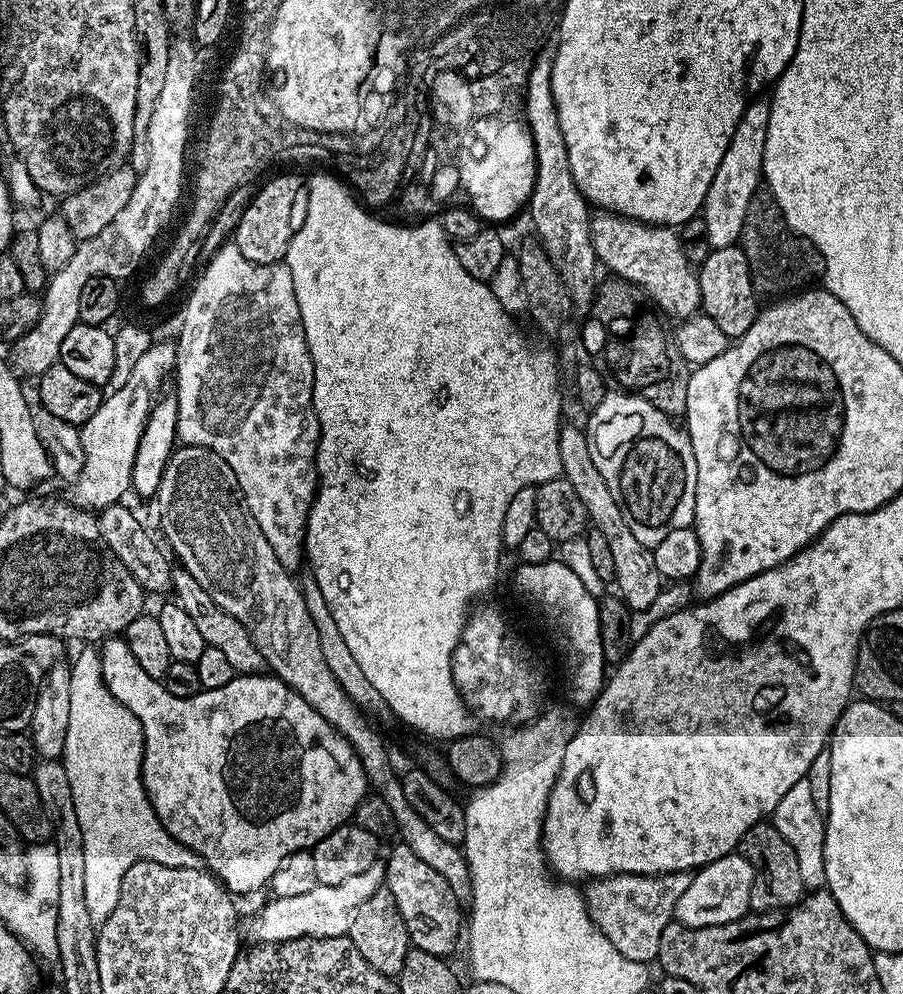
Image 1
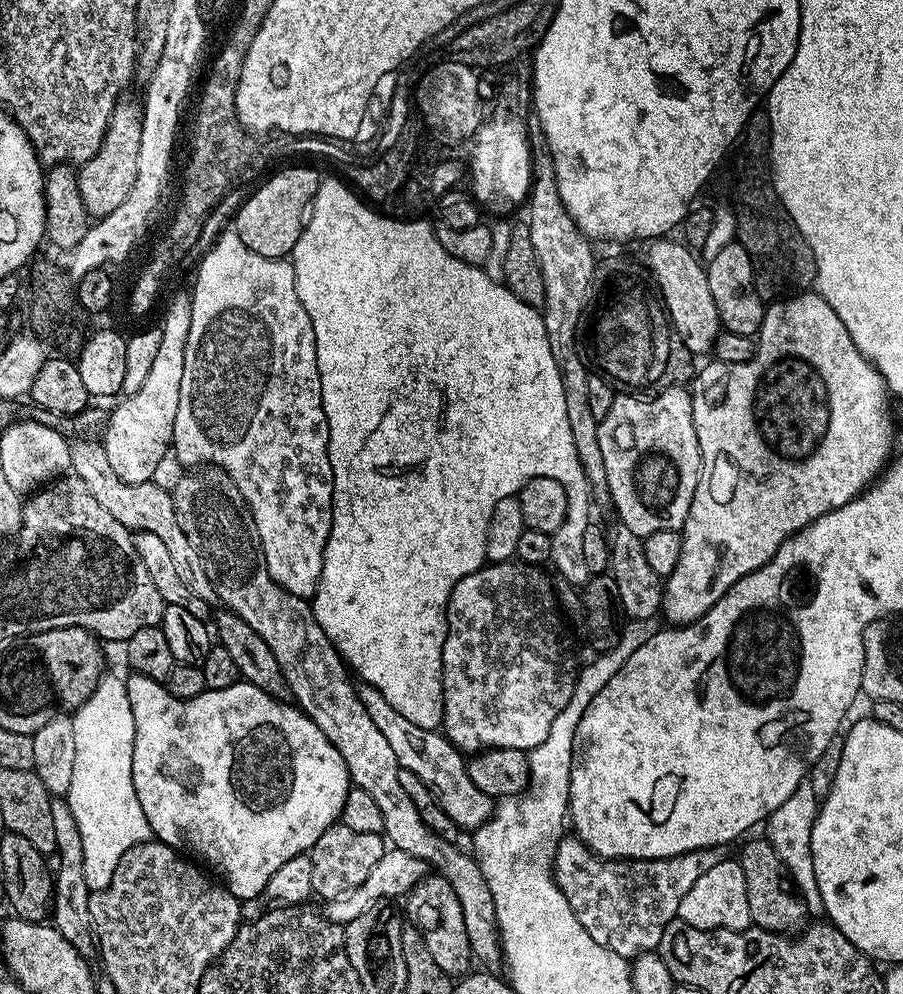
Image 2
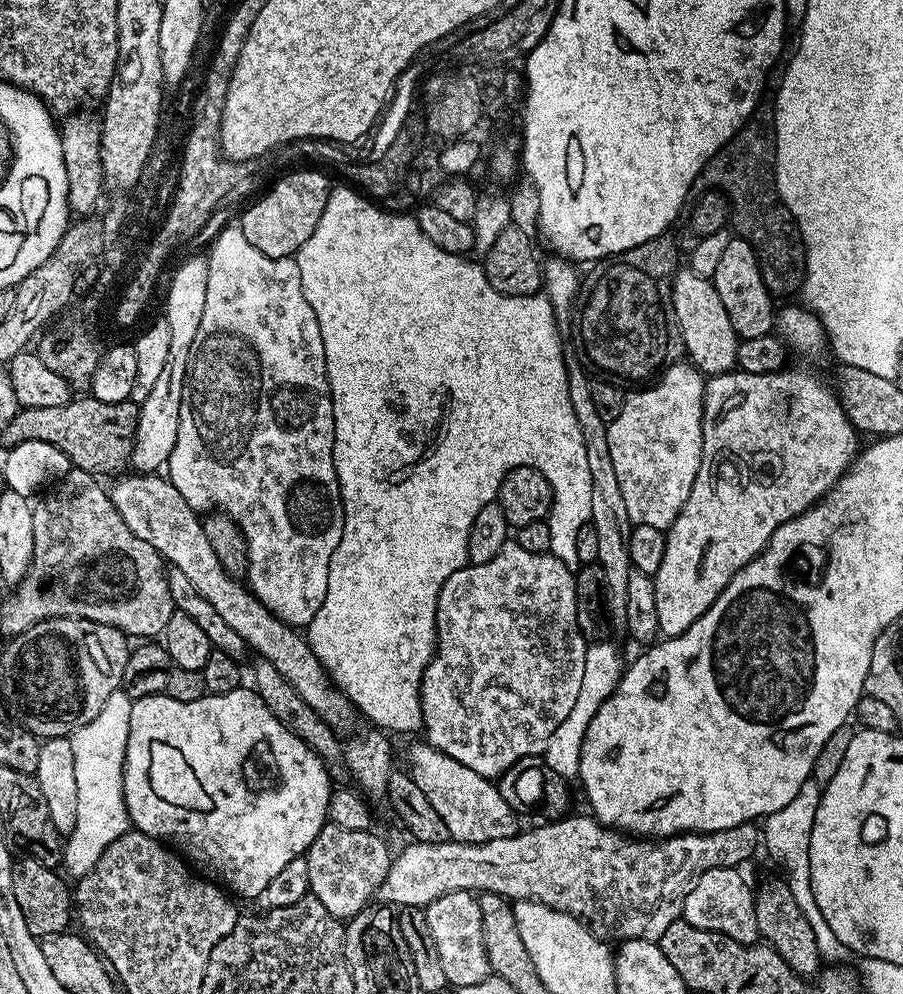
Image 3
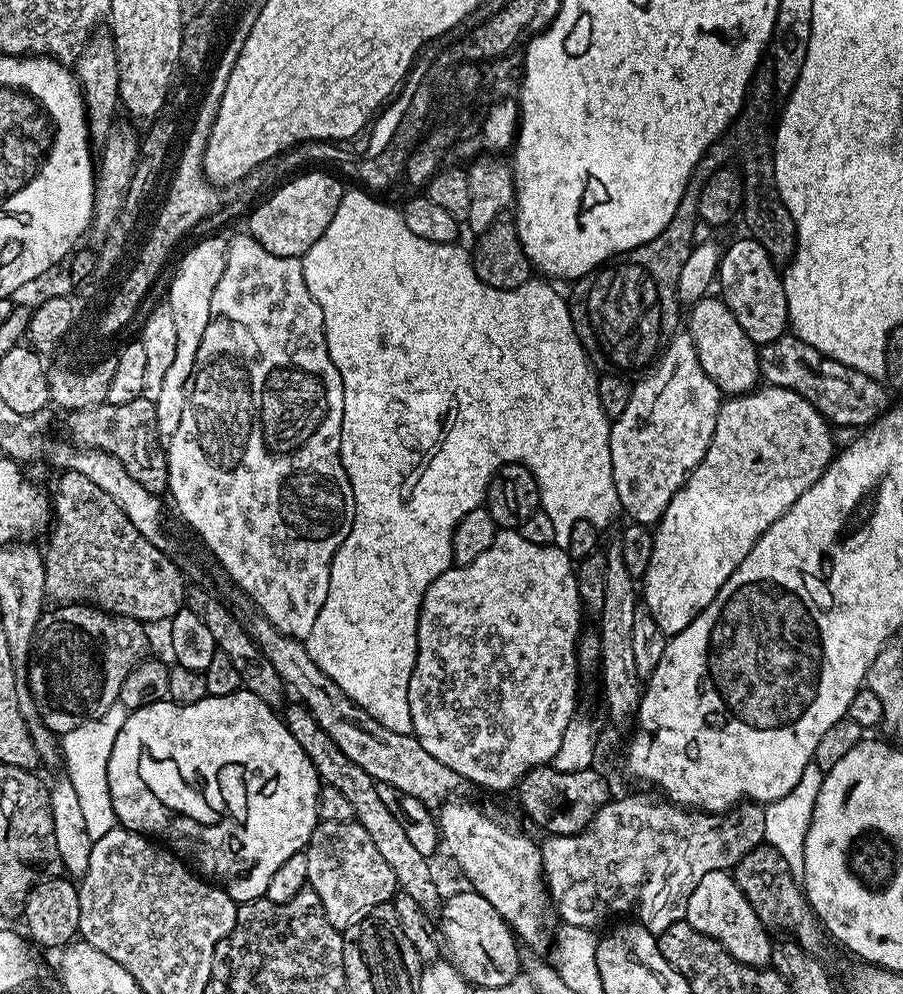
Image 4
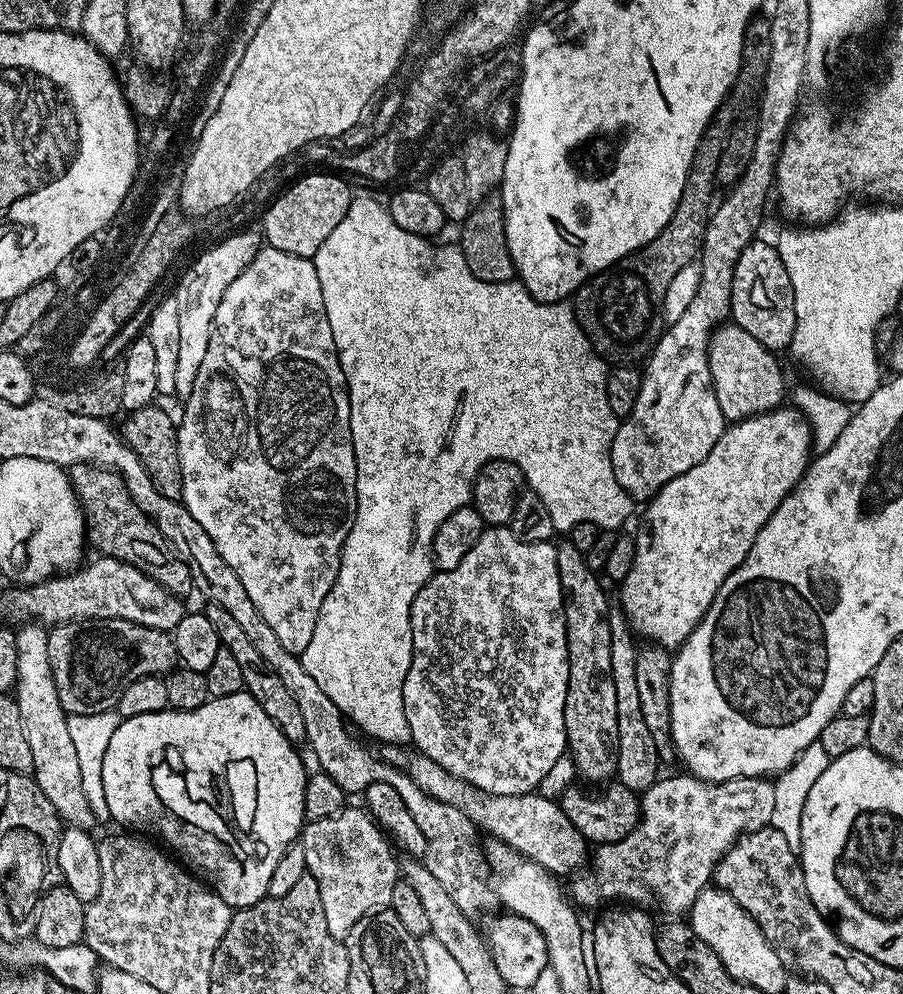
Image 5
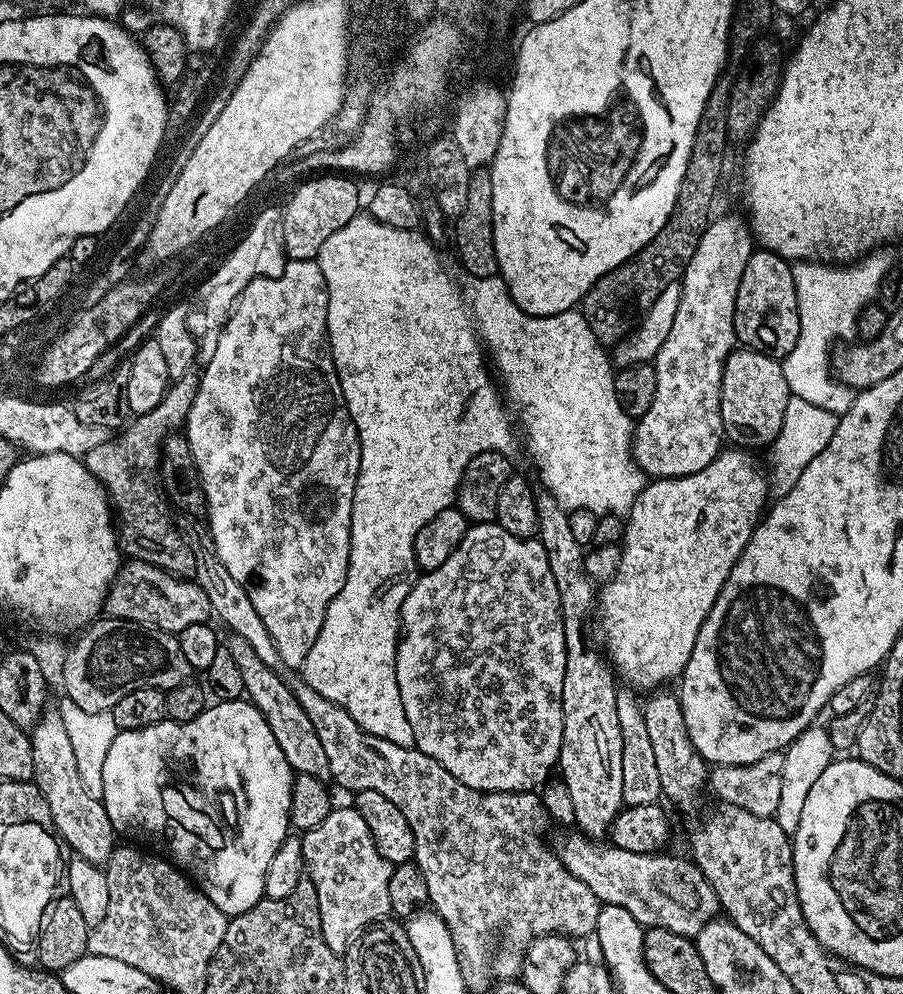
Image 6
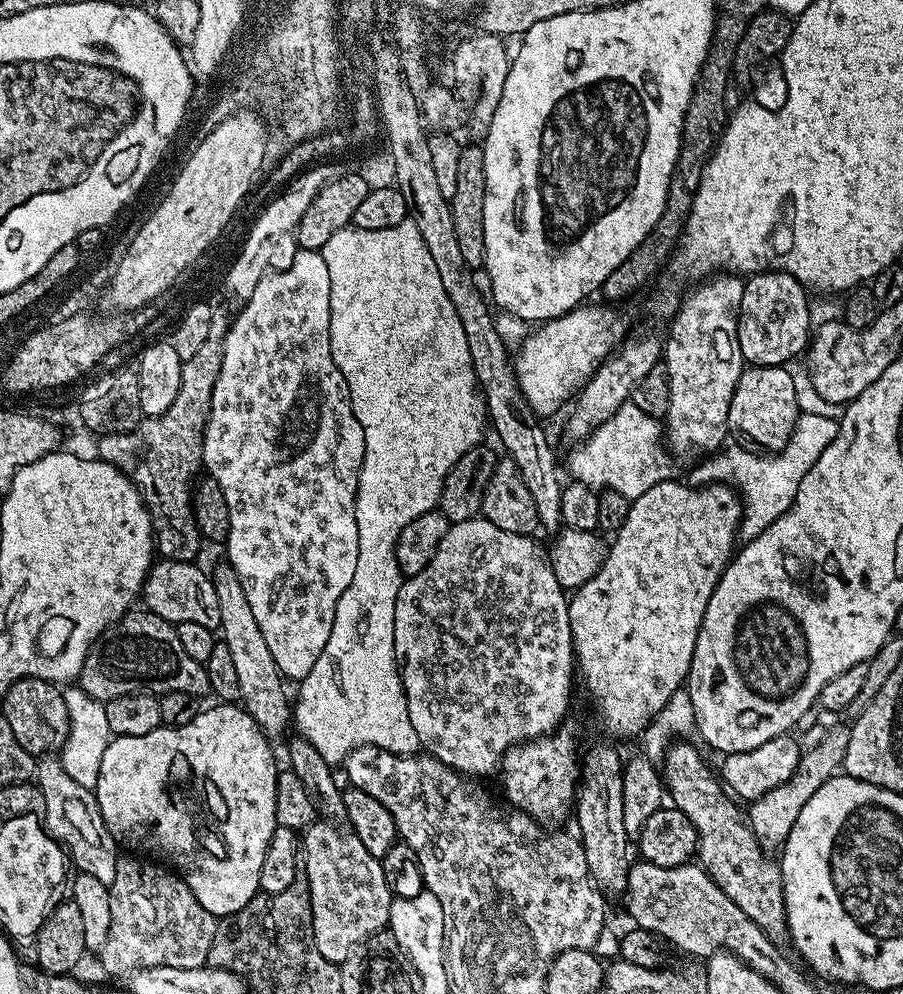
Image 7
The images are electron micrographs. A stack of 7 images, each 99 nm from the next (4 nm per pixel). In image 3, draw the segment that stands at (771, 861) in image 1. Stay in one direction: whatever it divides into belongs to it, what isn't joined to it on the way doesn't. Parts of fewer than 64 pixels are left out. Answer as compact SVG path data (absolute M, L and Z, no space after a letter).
M787 879L764 880L754 892L756 902L756 921L760 931L760 940L769 944L778 955L790 966L790 970L799 976L812 978L821 971L822 959L818 952L817 939L814 938L813 927L806 922L802 914L802 906L794 902L794 894L790 894Z

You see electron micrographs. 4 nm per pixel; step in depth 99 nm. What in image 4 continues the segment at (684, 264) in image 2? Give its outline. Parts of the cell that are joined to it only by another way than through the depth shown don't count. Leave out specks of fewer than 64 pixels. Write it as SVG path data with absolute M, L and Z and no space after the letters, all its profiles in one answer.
M709 294L691 305L689 312L692 313L689 316L687 313L686 331L696 343L698 362L702 370L706 370L710 382L714 382L725 397L753 391L761 383L758 345L748 337L746 330L742 330L742 326L738 326L738 318L730 314L723 299Z

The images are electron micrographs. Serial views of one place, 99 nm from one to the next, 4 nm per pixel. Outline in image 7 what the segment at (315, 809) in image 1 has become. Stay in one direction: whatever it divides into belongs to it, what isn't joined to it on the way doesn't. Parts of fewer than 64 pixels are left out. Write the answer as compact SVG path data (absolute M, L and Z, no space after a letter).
M216 702L213 705L213 708L205 707L196 715L194 722L186 722L186 726L161 726L150 734L117 736L109 740L106 754L102 754L102 766L98 766L98 782L94 791L102 810L102 818L121 849L132 854L143 854L148 858L155 857L155 852L160 852L159 859L169 860L164 862L179 870L180 879L186 882L186 886L190 886L190 894L194 894L194 898L202 902L203 908L212 916L223 918L242 910L242 906L246 906L246 902L253 900L260 892L260 875L262 862L266 859L266 846L270 846L270 838L278 826L274 814L278 767L276 768L276 756L272 753L273 745L243 706L236 702Z

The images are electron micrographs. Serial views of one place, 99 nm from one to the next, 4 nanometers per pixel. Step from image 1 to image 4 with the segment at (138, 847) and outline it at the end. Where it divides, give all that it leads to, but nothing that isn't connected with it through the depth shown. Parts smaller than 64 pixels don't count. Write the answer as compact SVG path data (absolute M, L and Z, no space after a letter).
M119 706L106 710L104 716L94 718L74 730L63 733L58 748L62 753L62 764L66 778L78 794L78 803L86 821L86 834L90 834L92 841L102 838L102 834L110 834L110 830L117 827L114 806L110 798L110 782L108 781L108 767L110 766L110 752L114 750L114 740L118 738L118 730L126 722L129 709Z

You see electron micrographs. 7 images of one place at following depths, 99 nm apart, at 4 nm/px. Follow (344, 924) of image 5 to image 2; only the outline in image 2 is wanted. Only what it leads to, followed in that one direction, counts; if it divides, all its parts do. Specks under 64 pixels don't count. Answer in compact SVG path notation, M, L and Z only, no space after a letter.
M339 822L331 824L314 842L310 850L312 865L314 866L314 886L313 893L318 897L321 896L324 902L337 900L338 897L344 896L347 892L352 892L362 882L366 882L370 870L378 866L378 858L386 851L386 840L381 834L362 834L359 830L350 830L350 826Z

